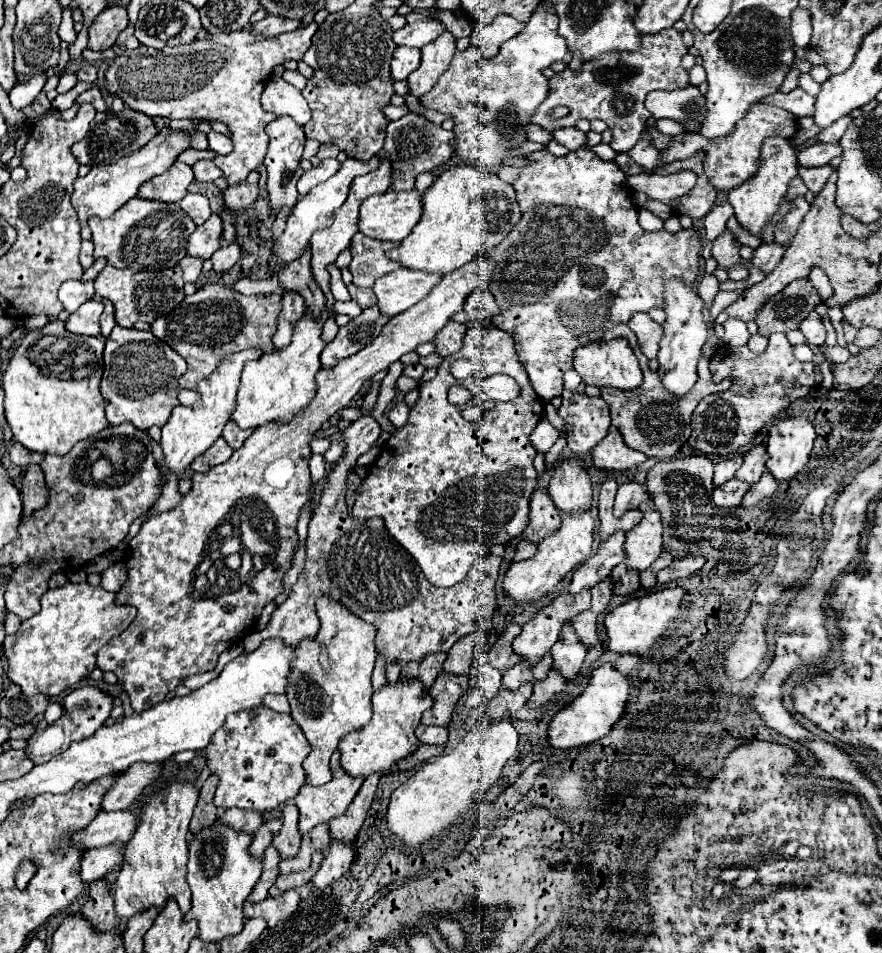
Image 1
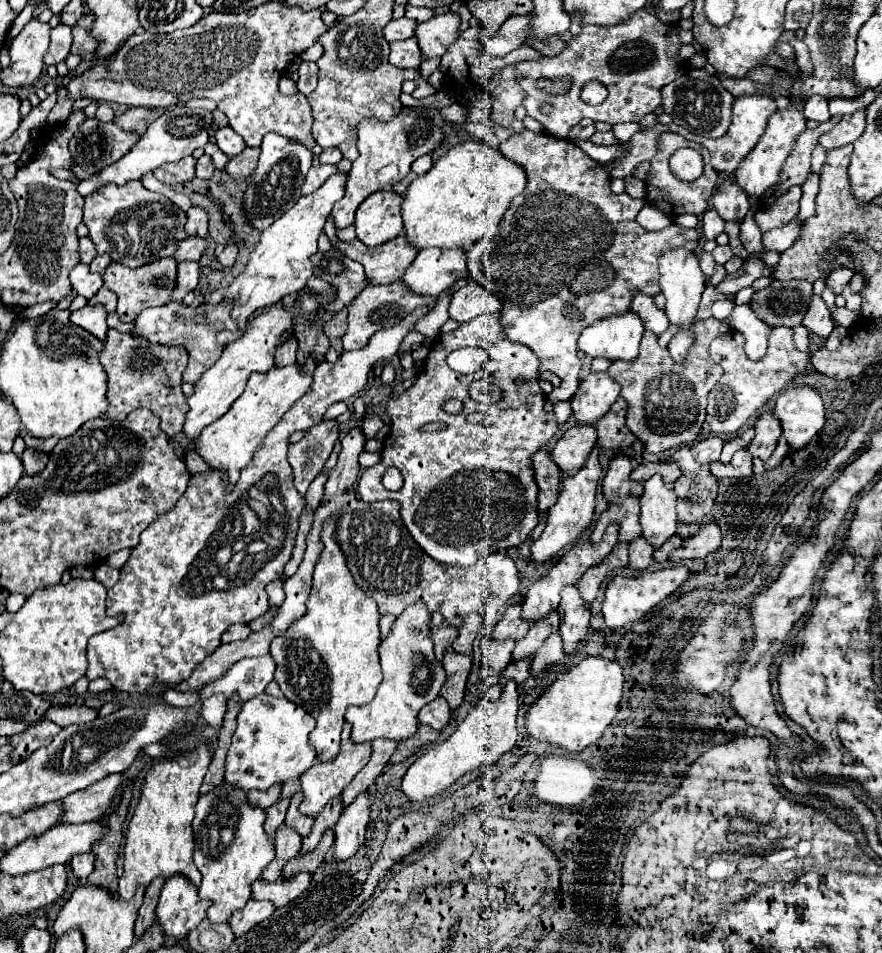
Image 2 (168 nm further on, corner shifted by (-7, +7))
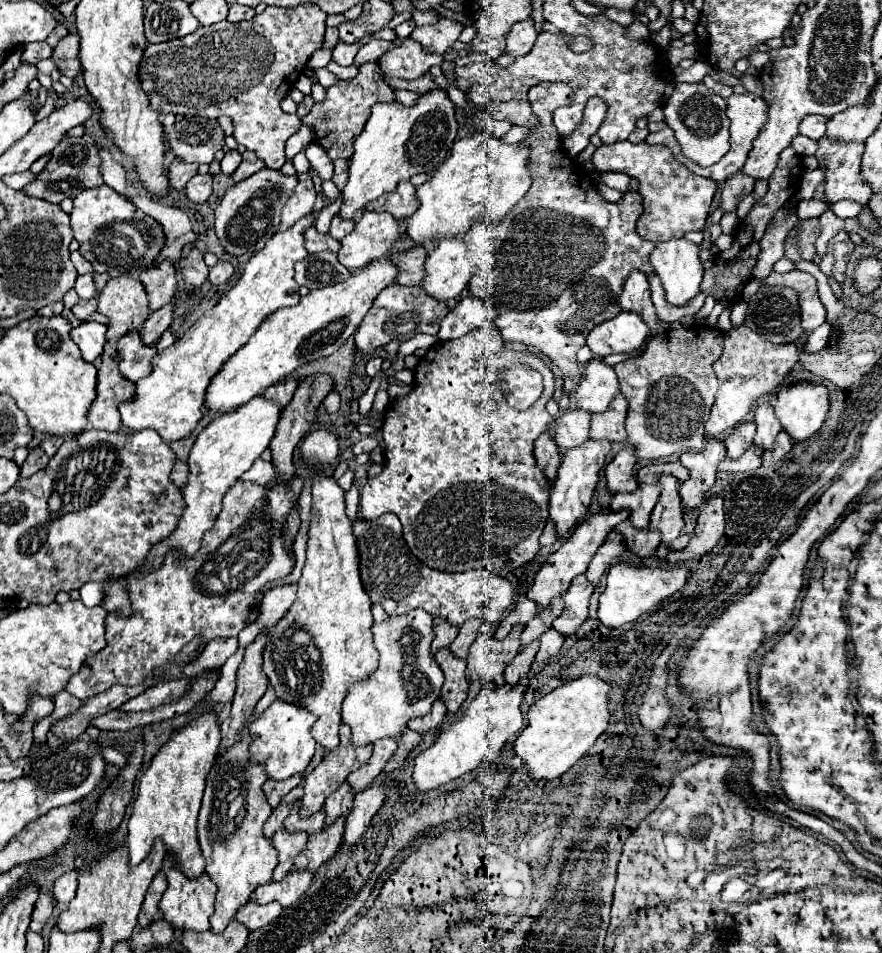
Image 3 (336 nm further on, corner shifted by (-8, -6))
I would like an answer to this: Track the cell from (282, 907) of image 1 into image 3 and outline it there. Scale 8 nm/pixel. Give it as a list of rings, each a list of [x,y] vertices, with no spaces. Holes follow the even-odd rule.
[[[292,870],[288,874],[288,878],[280,880],[280,882],[270,880],[266,884],[258,886],[254,890],[254,896],[260,904],[278,900],[284,908],[288,908],[288,906],[292,906],[292,902],[296,902],[296,898],[300,898],[304,894],[304,890],[308,890],[312,878],[314,878],[314,874],[310,870]]]

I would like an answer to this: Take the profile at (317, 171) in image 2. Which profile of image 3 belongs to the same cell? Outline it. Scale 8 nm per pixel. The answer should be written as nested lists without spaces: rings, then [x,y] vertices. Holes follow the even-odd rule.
[[[312,180],[298,182],[294,188],[294,194],[288,198],[288,202],[282,208],[282,216],[280,216],[280,224],[276,232],[284,232],[290,226],[294,226],[294,222],[308,216],[314,206],[314,200],[316,200],[316,190],[314,190]]]

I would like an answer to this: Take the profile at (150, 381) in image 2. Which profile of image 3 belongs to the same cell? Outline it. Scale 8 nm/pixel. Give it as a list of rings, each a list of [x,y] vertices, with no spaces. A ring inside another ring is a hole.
[[[106,344],[102,354],[102,364],[98,366],[98,384],[96,384],[98,396],[88,410],[88,422],[98,430],[108,430],[108,432],[114,432],[116,426],[120,426],[118,404],[128,400],[128,394],[132,394],[134,386],[126,378],[120,378],[116,362],[108,358],[112,350],[114,348]]]

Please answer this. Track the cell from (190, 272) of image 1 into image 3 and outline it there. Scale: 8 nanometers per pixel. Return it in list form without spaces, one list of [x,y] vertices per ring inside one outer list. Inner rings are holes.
[[[170,302],[168,306],[160,308],[156,314],[152,314],[152,316],[144,322],[144,332],[140,332],[140,338],[142,338],[142,342],[144,342],[146,346],[156,344],[156,342],[160,340],[162,332],[170,326],[170,322],[172,322],[172,308],[174,308],[174,304]]]

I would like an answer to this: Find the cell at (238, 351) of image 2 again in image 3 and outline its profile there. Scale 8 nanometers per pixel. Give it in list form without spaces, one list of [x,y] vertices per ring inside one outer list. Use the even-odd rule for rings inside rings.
[[[404,232],[398,236],[398,240],[392,244],[392,248],[372,260],[368,266],[356,270],[350,274],[348,280],[330,284],[318,290],[312,290],[310,294],[302,296],[296,306],[276,310],[270,314],[260,328],[254,332],[254,336],[248,340],[246,346],[242,346],[220,370],[220,374],[212,380],[212,386],[208,388],[208,402],[206,408],[212,412],[232,412],[240,404],[246,404],[254,396],[262,394],[268,386],[276,384],[284,376],[292,374],[296,368],[304,366],[306,362],[324,358],[334,354],[350,334],[358,330],[358,324],[366,316],[366,312],[372,308],[374,298],[396,280],[398,276],[398,264],[394,262],[396,254],[402,254],[416,244],[410,240],[410,236]]]

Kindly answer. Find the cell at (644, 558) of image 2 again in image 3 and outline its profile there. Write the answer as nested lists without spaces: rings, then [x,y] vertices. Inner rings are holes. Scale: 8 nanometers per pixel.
[[[620,522],[620,526],[616,526],[624,538],[626,538],[626,546],[632,554],[640,556],[640,558],[648,558],[656,552],[656,546],[660,544],[660,532],[650,530],[650,528],[636,528],[632,526],[632,522]]]

